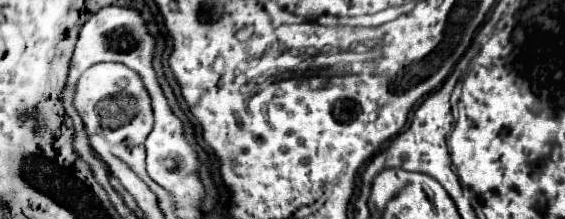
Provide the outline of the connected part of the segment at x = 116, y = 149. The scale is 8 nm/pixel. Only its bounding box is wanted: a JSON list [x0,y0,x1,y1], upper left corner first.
[73,64,153,176]

